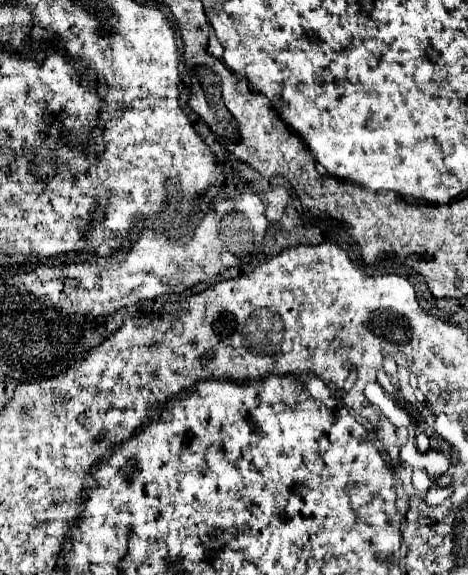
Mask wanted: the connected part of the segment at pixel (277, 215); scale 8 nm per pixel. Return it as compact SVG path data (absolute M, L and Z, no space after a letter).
M272 186L260 198L262 198L264 206L266 206L266 218L270 222L278 222L282 218L282 214L284 214L284 208L286 208L288 200L290 200L290 194L288 194L288 190L284 186Z

